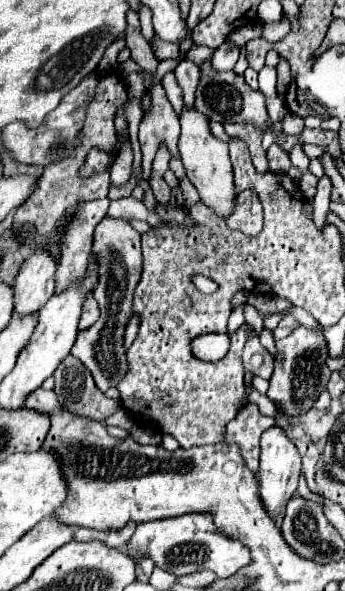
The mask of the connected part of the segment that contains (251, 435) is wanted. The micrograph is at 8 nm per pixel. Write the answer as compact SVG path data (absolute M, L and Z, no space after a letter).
M247 403L239 415L227 423L223 443L237 443L241 449L241 457L247 467L257 473L259 471L259 437L265 429L273 427L277 417L267 417L259 411L255 403Z

